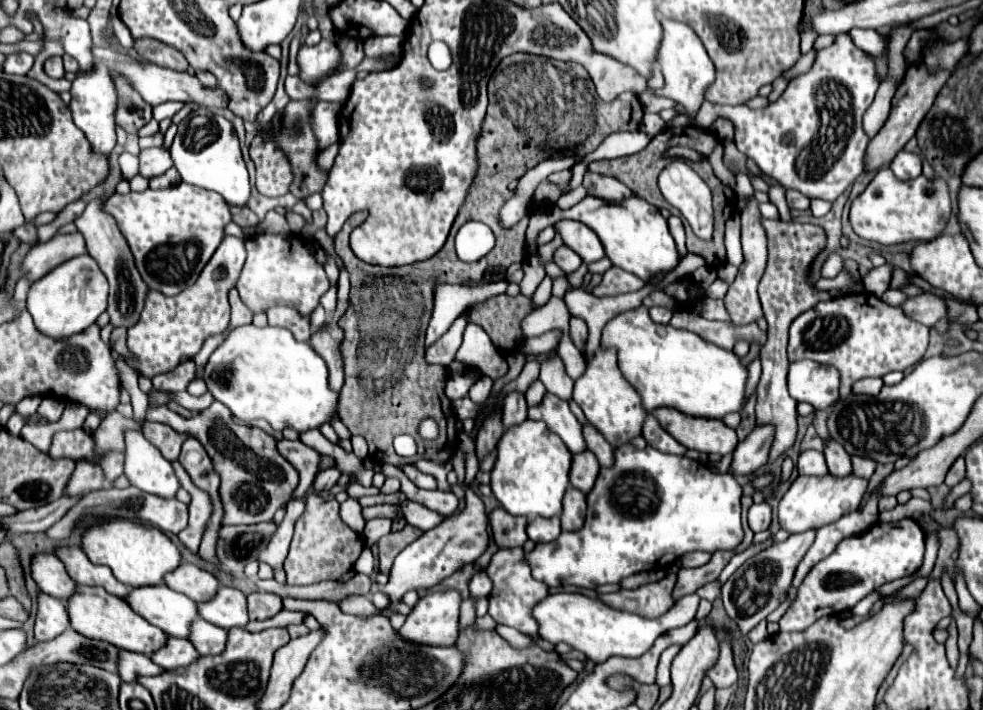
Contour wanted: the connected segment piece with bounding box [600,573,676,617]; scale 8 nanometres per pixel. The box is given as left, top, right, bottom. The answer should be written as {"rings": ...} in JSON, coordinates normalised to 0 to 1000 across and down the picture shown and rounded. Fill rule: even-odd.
{"rings":[[[680,807],[667,821],[653,824],[649,830],[631,830],[627,835],[610,838],[610,844],[623,858],[633,858],[639,863],[649,863],[653,869],[671,869],[686,852],[684,830],[688,824],[688,807]]]}

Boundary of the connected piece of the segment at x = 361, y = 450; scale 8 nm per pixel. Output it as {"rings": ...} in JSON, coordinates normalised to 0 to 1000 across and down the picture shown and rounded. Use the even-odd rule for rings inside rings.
{"rings":[[[358,614],[357,618],[360,639],[370,648],[375,641],[374,627],[368,614]]]}

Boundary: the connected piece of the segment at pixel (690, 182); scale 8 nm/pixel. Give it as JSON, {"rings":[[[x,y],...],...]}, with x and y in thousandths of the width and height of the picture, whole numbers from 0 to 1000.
{"rings":[[[684,227],[671,244],[669,261],[675,280],[700,308],[708,334],[724,337],[724,272],[716,252],[700,230]]]}

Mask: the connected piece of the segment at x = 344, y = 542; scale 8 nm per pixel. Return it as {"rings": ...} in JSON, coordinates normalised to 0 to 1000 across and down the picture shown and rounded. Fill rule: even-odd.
{"rings":[[[317,694],[311,706],[311,717],[301,734],[299,756],[295,765],[293,785],[289,790],[291,824],[317,824],[326,818],[342,818],[354,807],[364,787],[370,765],[364,751],[360,751],[344,725],[346,711],[342,706],[330,706]]]}

